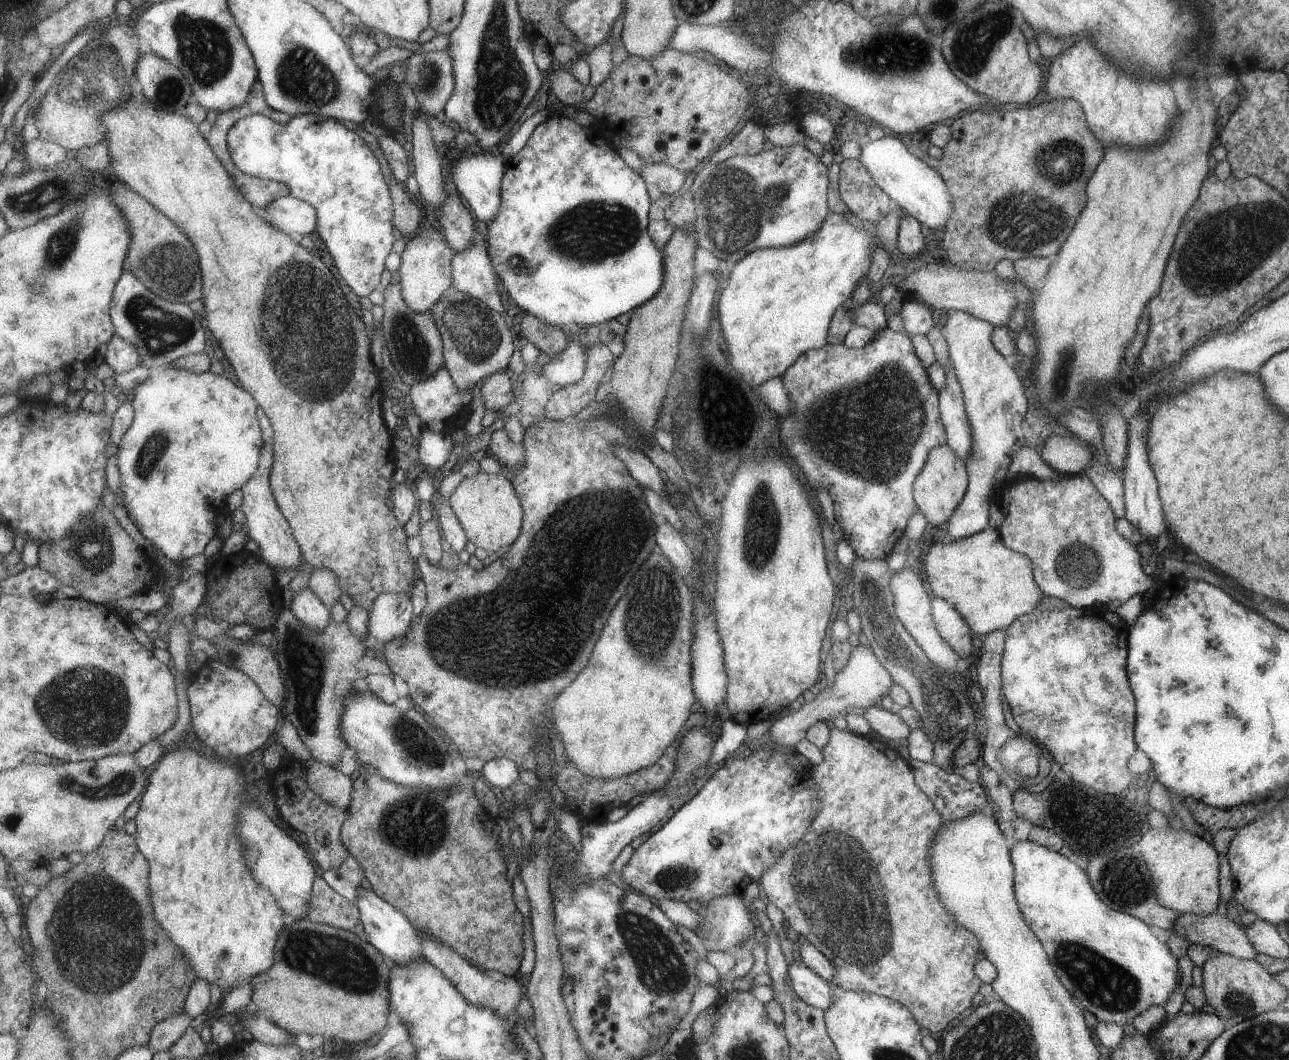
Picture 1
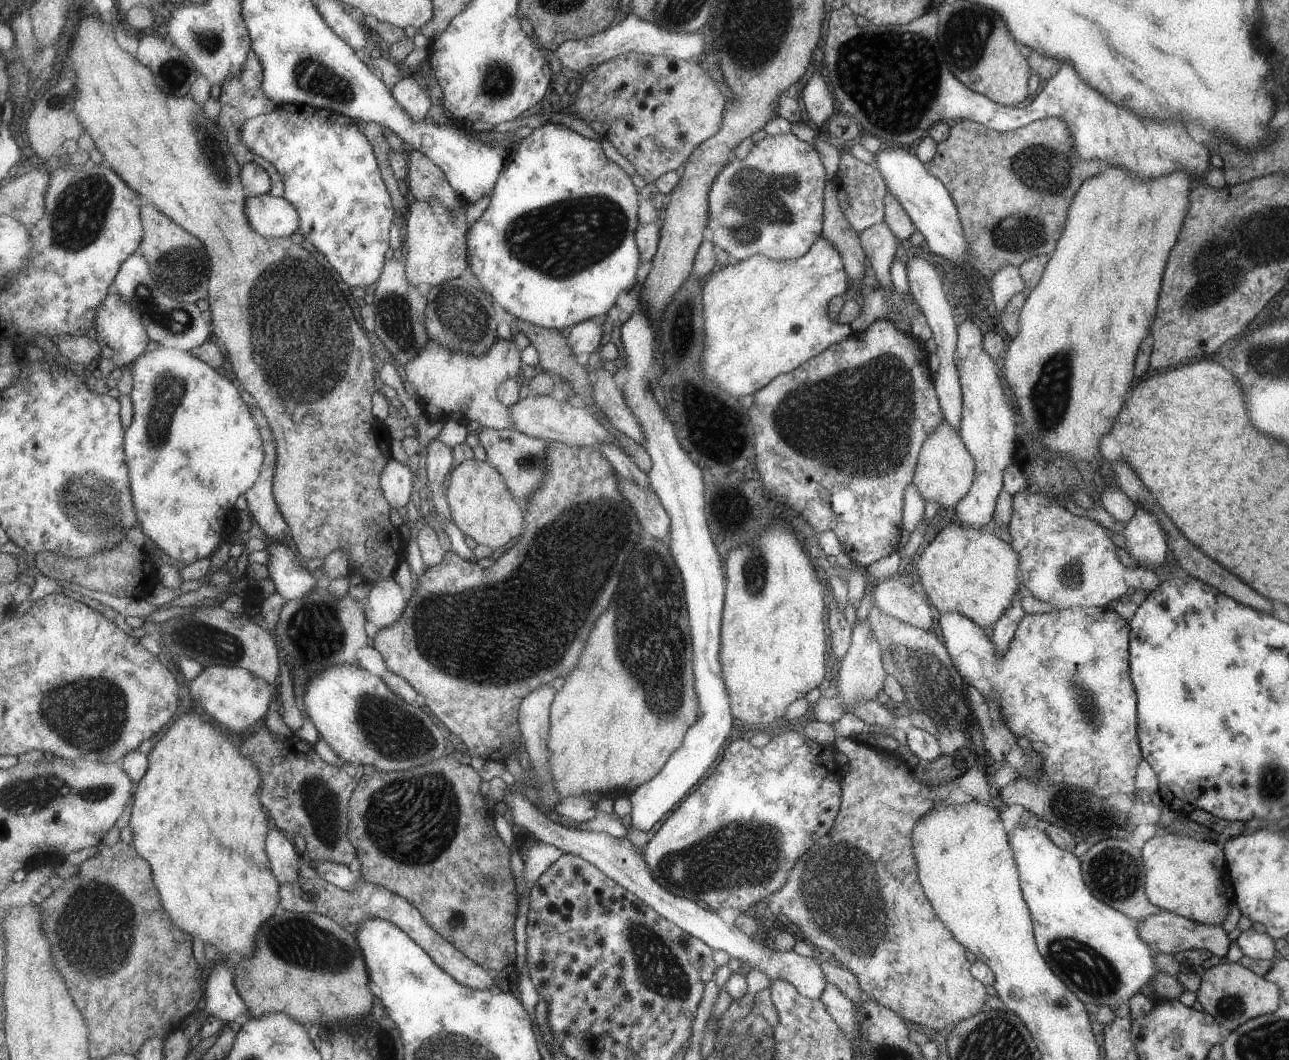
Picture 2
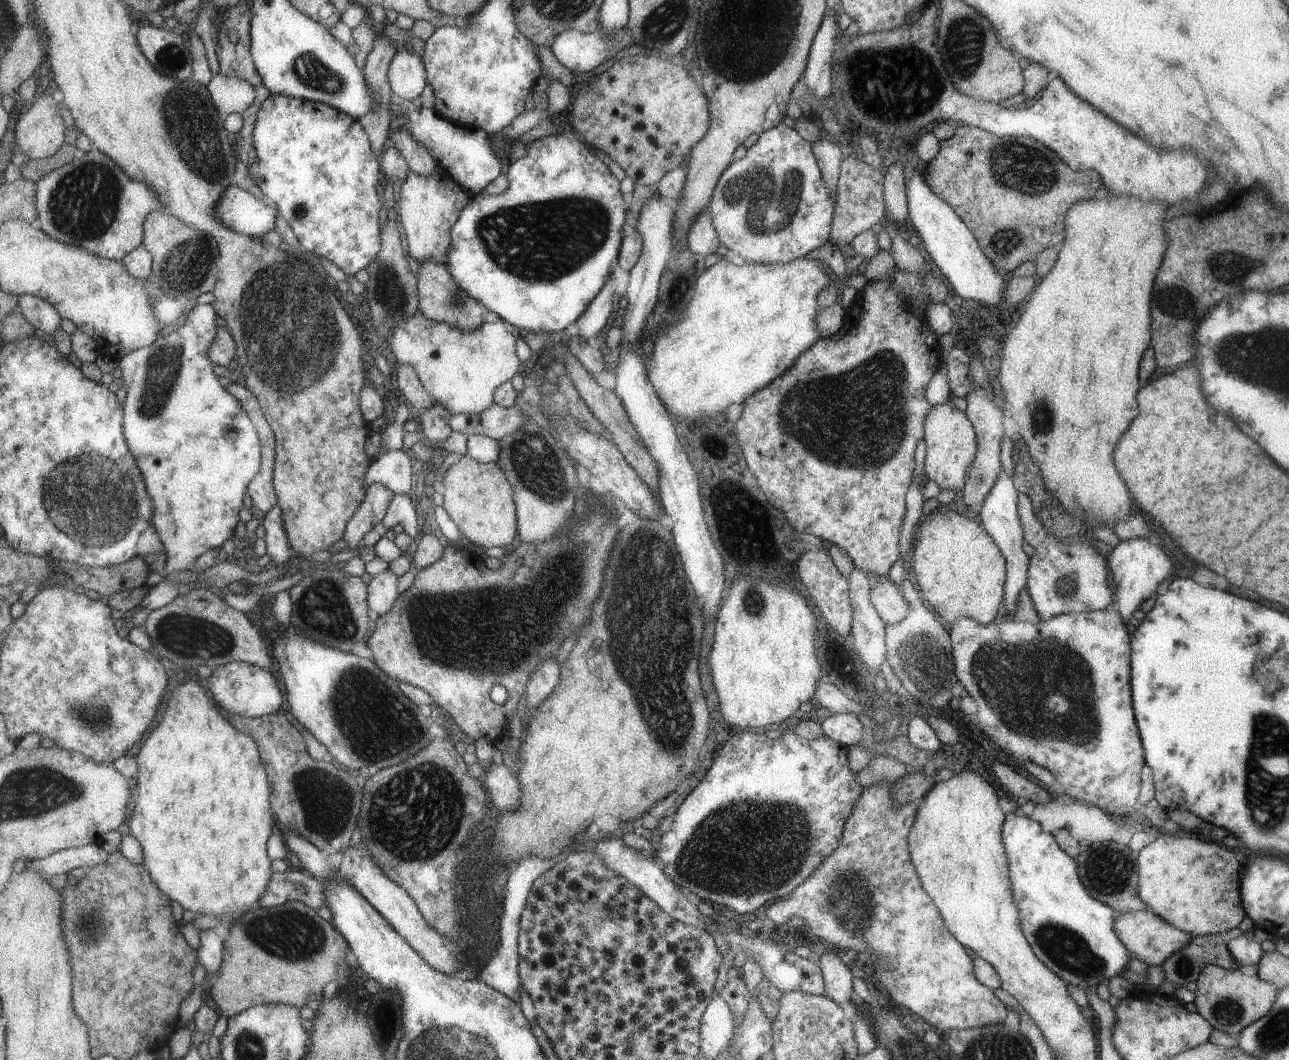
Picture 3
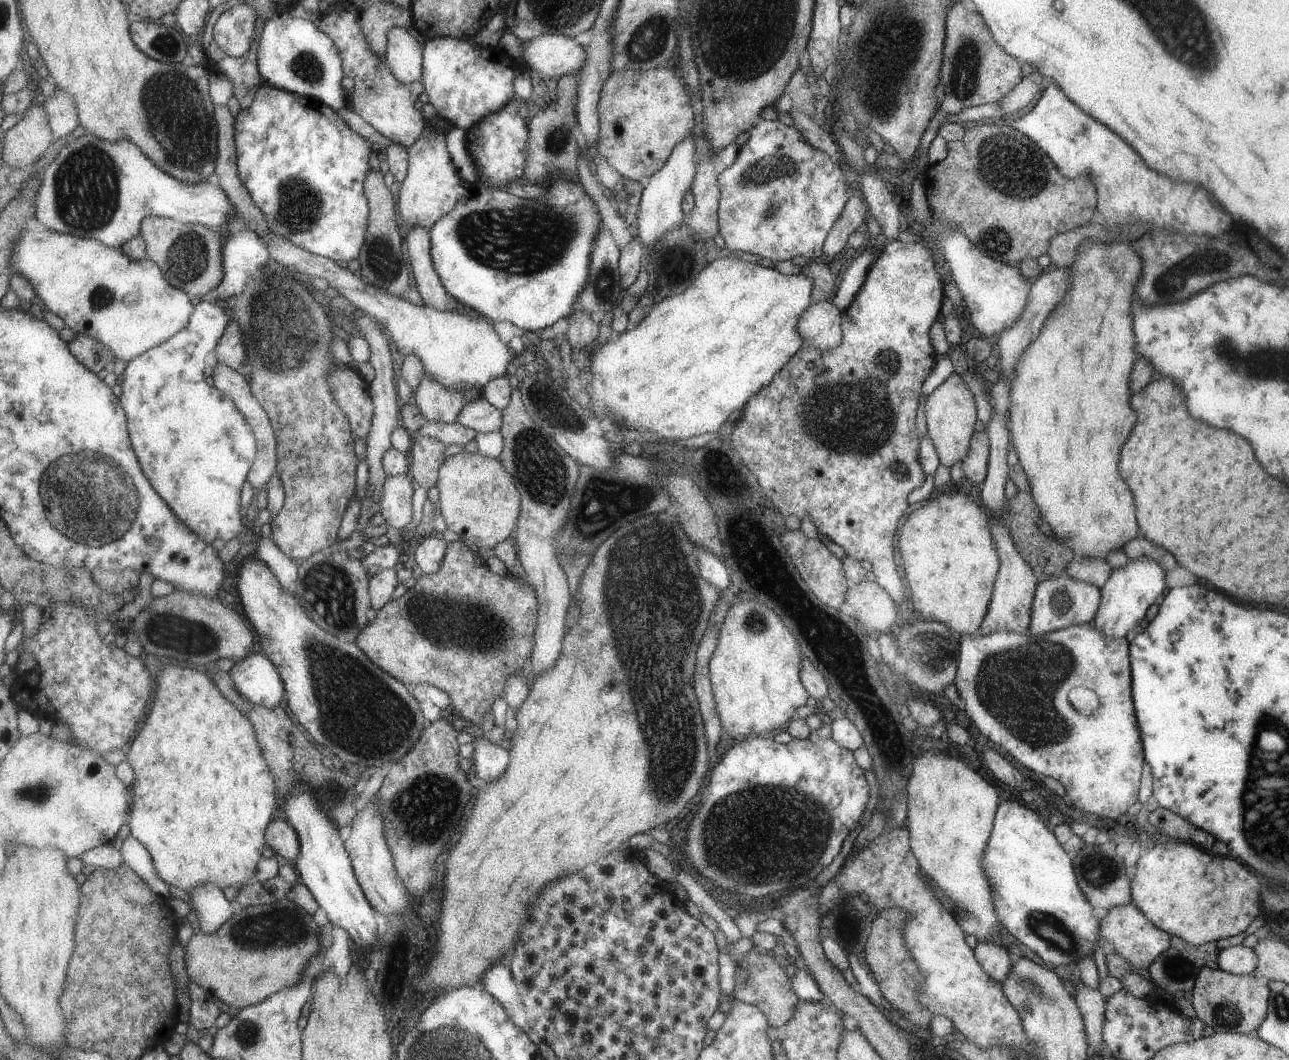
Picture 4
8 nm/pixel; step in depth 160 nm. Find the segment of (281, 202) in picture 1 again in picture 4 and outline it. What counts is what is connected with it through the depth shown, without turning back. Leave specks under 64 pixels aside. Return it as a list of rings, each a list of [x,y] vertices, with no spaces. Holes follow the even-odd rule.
[[[89,132],[62,146],[56,158],[41,174],[41,186],[36,196],[36,218],[45,228],[97,239],[107,246],[120,249],[141,232],[142,222],[147,217],[171,217],[188,225],[208,226],[216,230],[228,225],[229,218],[235,213],[237,210],[223,187],[205,181],[189,184],[179,180],[155,166],[131,140],[105,142]]]

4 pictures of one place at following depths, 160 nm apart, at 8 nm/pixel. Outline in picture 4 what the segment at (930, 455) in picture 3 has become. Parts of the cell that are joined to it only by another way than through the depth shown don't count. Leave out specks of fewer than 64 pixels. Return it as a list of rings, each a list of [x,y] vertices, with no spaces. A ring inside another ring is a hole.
[[[953,372],[926,396],[923,404],[926,434],[931,439],[940,464],[947,468],[957,461],[962,461],[967,455],[967,446],[970,446],[969,440],[972,440],[971,434],[974,434],[973,395],[962,376]]]

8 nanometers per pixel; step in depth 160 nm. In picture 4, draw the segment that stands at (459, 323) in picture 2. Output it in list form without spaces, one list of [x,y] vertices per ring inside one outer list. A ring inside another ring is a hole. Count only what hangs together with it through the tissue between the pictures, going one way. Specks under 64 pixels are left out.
[[[414,226],[409,230],[406,242],[410,268],[425,306],[456,312],[456,299],[443,286],[441,275],[434,267],[430,230],[427,227]]]

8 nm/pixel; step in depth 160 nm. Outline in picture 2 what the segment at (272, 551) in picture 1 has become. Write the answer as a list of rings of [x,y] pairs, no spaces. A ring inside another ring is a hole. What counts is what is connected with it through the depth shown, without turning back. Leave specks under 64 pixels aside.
[[[261,420],[261,434],[265,436],[265,450],[267,450],[265,468],[261,472],[261,480],[257,480],[257,484],[245,495],[247,508],[264,530],[262,537],[266,540],[276,541],[285,536],[287,522],[285,522],[283,514],[279,512],[277,500],[273,496],[273,474],[275,474],[275,462],[277,462],[277,444],[275,444],[273,432],[271,432],[267,420]]]

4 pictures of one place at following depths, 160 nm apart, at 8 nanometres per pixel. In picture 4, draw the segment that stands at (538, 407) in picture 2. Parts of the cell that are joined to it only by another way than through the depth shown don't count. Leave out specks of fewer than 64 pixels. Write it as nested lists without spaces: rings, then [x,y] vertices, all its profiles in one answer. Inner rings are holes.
[[[485,396],[468,402],[461,410],[458,421],[478,433],[488,433],[502,428],[504,412]]]

